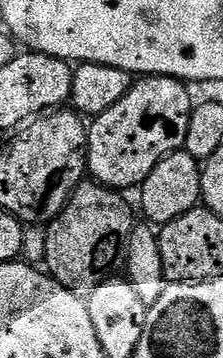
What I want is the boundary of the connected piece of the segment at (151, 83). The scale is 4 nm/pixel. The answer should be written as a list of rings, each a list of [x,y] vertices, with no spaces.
[[[143,76],[130,86],[128,95],[116,103],[116,107],[108,107],[99,117],[93,118],[86,139],[86,164],[91,178],[99,185],[115,191],[127,191],[141,186],[148,179],[150,172],[170,153],[179,152],[185,146],[188,135],[188,119],[192,108],[190,93],[183,82],[175,77]]]

